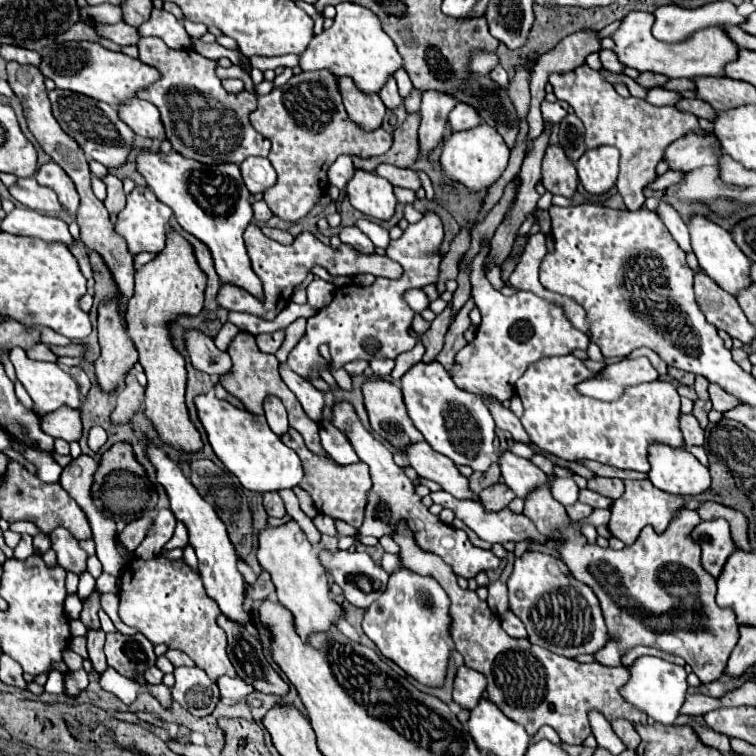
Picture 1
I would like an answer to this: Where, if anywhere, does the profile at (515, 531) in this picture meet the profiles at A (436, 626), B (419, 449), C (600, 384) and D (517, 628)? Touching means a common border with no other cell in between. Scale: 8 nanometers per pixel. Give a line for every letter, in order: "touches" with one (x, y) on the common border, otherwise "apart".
A: apart
B: touches (456, 496)
C: apart
D: apart

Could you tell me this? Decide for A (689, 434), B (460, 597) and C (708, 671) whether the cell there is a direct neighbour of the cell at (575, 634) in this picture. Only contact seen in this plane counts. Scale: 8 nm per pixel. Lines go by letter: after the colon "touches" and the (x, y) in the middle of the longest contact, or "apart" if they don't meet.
A: apart
B: touches (549, 650)
C: touches (596, 597)

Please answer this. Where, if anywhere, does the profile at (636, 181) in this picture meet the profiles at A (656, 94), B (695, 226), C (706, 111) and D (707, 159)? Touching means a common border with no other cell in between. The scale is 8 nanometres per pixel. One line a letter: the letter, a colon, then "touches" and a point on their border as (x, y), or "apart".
A: touches (657, 105)
B: apart
C: touches (685, 112)
D: touches (681, 137)

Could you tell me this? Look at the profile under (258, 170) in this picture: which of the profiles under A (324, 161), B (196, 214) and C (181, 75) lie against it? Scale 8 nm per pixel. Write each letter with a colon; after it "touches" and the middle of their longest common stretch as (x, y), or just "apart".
A: touches (274, 171)
B: touches (243, 181)
C: touches (253, 156)

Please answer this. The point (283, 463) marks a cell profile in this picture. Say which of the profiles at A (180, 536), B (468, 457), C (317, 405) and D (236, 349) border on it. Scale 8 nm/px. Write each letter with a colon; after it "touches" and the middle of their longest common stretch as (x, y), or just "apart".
A: apart
B: apart
C: apart
D: touches (253, 413)

